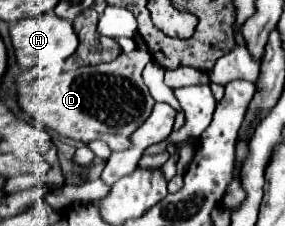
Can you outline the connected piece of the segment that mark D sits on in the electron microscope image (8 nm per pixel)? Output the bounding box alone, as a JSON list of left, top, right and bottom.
[19,48,153,151]

